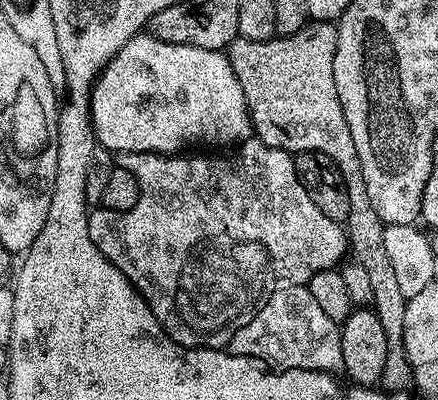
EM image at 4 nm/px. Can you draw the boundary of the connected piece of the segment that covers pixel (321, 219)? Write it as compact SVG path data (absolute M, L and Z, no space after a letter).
M251 138L237 149L234 157L230 154L206 154L210 156L194 156L198 154L159 154L157 152L120 152L116 156L117 167L128 170L140 182L140 198L136 206L127 212L113 212L101 206L95 207L88 218L88 234L95 247L108 262L116 265L152 310L155 318L162 323L162 328L179 348L221 348L230 343L232 334L247 324L255 311L256 305L267 296L283 286L309 285L312 274L320 274L320 270L338 268L348 252L346 229L341 223L327 218L312 202L308 190L298 180L298 171L294 165L294 156L282 148L273 148L263 140Z

